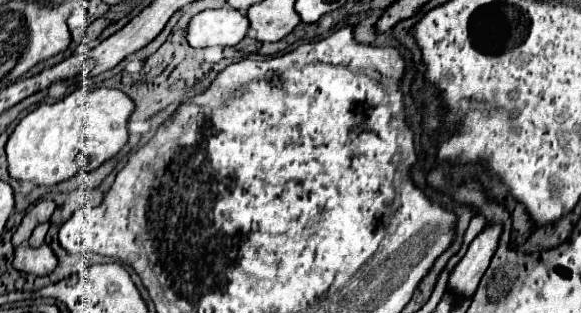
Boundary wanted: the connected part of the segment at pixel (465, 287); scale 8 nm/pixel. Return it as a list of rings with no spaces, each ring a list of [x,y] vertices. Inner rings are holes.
[[[489,223],[469,245],[469,251],[459,261],[449,277],[449,289],[453,289],[461,297],[471,297],[489,267],[491,257],[497,251],[499,237],[503,233],[503,225]]]

